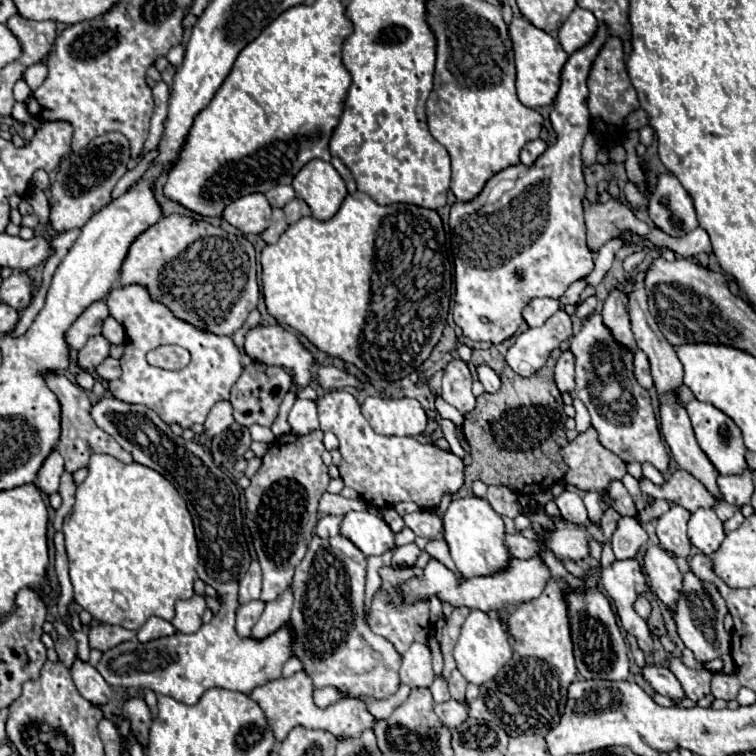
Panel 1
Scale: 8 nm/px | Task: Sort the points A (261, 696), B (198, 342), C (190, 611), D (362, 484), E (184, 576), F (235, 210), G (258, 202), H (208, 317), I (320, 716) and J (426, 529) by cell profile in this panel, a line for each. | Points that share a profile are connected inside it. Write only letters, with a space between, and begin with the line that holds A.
A I
B
C
D
E
F G
H
J

